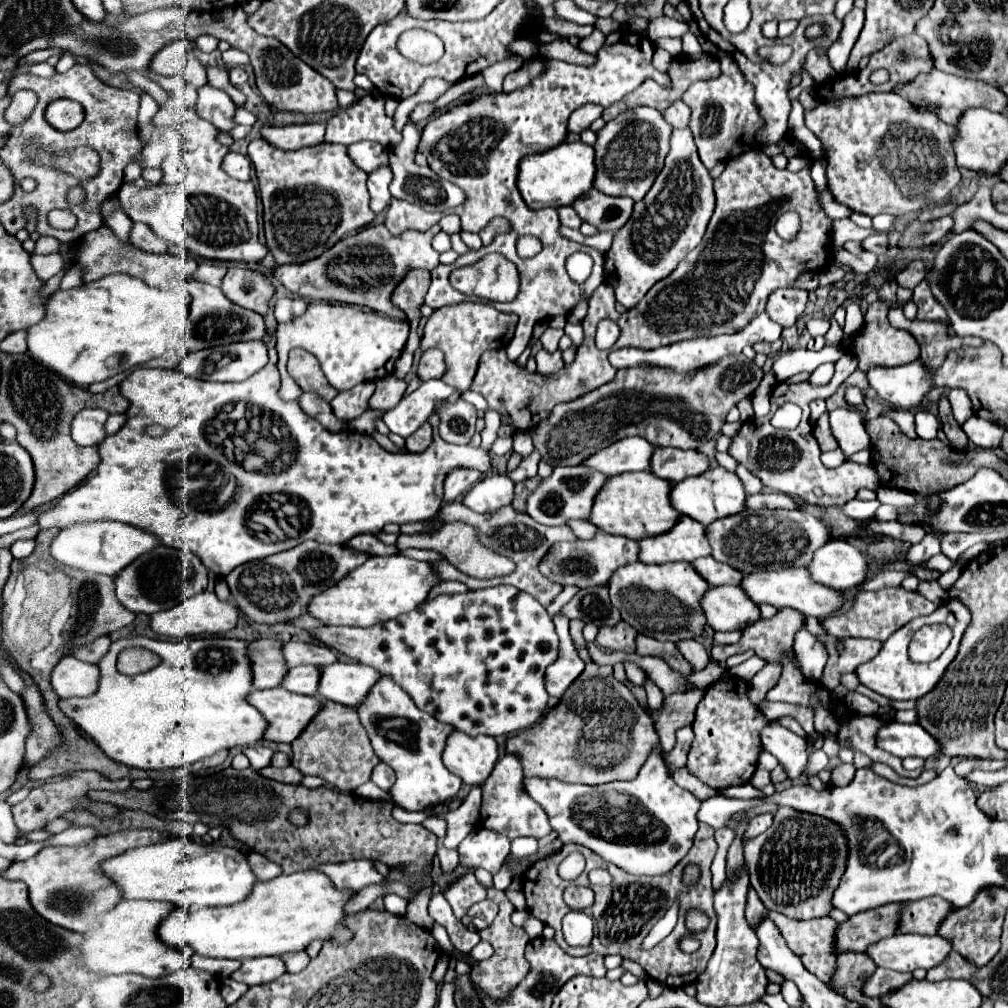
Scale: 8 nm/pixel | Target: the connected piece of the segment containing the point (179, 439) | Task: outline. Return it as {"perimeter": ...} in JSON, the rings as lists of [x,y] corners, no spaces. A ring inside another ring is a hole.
{"perimeter":[[[266,364],[260,372],[256,372],[254,376],[250,376],[248,380],[244,382],[202,382],[202,380],[194,380],[194,378],[188,378],[188,376],[182,376],[182,372],[178,370],[158,370],[158,368],[138,368],[134,370],[130,376],[126,376],[122,382],[120,382],[120,392],[122,396],[130,402],[130,408],[126,412],[128,416],[128,422],[124,424],[124,428],[120,428],[116,434],[112,436],[106,436],[106,440],[100,444],[100,466],[96,468],[96,474],[92,478],[88,478],[86,482],[82,482],[78,488],[74,488],[72,492],[64,494],[58,504],[54,508],[50,508],[48,512],[42,512],[38,516],[38,524],[40,528],[68,528],[70,524],[76,524],[76,522],[94,522],[94,520],[120,520],[120,522],[126,522],[126,524],[132,524],[136,528],[142,528],[146,532],[152,532],[156,534],[156,538],[164,544],[164,546],[176,546],[180,550],[186,550],[186,552],[194,552],[204,564],[208,570],[212,570],[216,576],[226,576],[232,568],[240,566],[240,564],[246,564],[246,562],[252,562],[252,560],[262,560],[270,554],[276,554],[276,552],[282,552],[282,550],[290,550],[294,548],[296,544],[304,542],[304,540],[318,540],[318,542],[324,542],[324,544],[344,544],[348,542],[350,538],[358,536],[358,534],[376,534],[382,530],[384,524],[388,522],[394,522],[398,526],[402,524],[408,524],[408,522],[422,522],[422,520],[430,520],[438,508],[442,508],[442,482],[444,478],[448,476],[450,470],[454,468],[476,468],[480,472],[490,472],[490,456],[482,450],[482,448],[472,448],[472,446],[454,446],[454,444],[446,444],[444,440],[438,434],[438,424],[440,419],[436,412],[432,412],[428,422],[433,428],[433,441],[430,444],[428,450],[420,452],[420,454],[394,454],[394,452],[388,452],[384,450],[372,436],[366,436],[366,434],[358,434],[358,432],[328,432],[326,428],[322,428],[322,424],[318,424],[314,418],[306,416],[302,412],[302,408],[298,408],[296,402],[282,402],[278,398],[278,388],[280,388],[280,374],[278,374],[278,368],[274,364]],[[238,400],[244,400],[248,404],[244,404],[244,422],[250,424],[248,432],[246,432],[246,440],[248,440],[248,448],[240,448],[242,452],[246,452],[246,468],[242,468],[242,452],[236,450],[236,444],[234,448],[218,448],[218,446],[224,446],[228,442],[224,442],[226,438],[218,438],[218,430],[224,430],[224,422],[220,420],[220,412],[226,404],[230,402],[238,402]],[[258,408],[270,408],[270,418],[278,418],[278,434],[286,436],[286,442],[284,438],[280,436],[280,450],[276,448],[278,454],[278,460],[286,460],[286,464],[282,464],[282,472],[270,472],[270,474],[260,474],[260,470],[266,472],[266,462],[270,462],[274,456],[270,456],[270,450],[272,446],[278,446],[274,444],[278,436],[270,436],[270,418],[258,418]],[[156,424],[156,434],[148,436],[146,434],[146,426],[152,426]]]}

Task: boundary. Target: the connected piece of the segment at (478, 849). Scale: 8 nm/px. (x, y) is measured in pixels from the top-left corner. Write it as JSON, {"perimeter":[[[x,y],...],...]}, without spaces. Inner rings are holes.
{"perimeter":[[[480,826],[474,828],[458,846],[460,866],[468,870],[486,868],[492,874],[500,870],[508,852],[510,852],[510,840],[506,836],[484,830]]]}

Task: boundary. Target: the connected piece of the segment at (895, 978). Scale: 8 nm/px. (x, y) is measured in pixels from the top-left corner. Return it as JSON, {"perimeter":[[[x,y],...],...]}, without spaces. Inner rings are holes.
{"perimeter":[[[876,968],[874,976],[866,982],[864,986],[864,994],[866,996],[884,996],[888,990],[892,988],[900,988],[902,984],[910,982],[914,976],[912,972],[894,972],[894,970],[886,970],[886,968]]]}

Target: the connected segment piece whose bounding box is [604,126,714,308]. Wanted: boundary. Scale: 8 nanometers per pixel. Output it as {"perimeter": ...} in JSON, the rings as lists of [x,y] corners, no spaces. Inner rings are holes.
{"perimeter":[[[676,128],[670,136],[670,152],[666,156],[666,164],[662,172],[656,176],[650,192],[634,204],[632,218],[624,224],[622,230],[614,234],[610,250],[604,254],[606,260],[606,282],[614,288],[616,300],[624,304],[626,308],[634,308],[644,294],[656,284],[656,280],[666,278],[674,272],[674,268],[680,264],[680,260],[686,258],[690,250],[694,250],[708,226],[708,220],[714,212],[714,190],[712,190],[712,178],[706,170],[706,166],[698,158],[698,150],[692,138],[690,128]]]}

